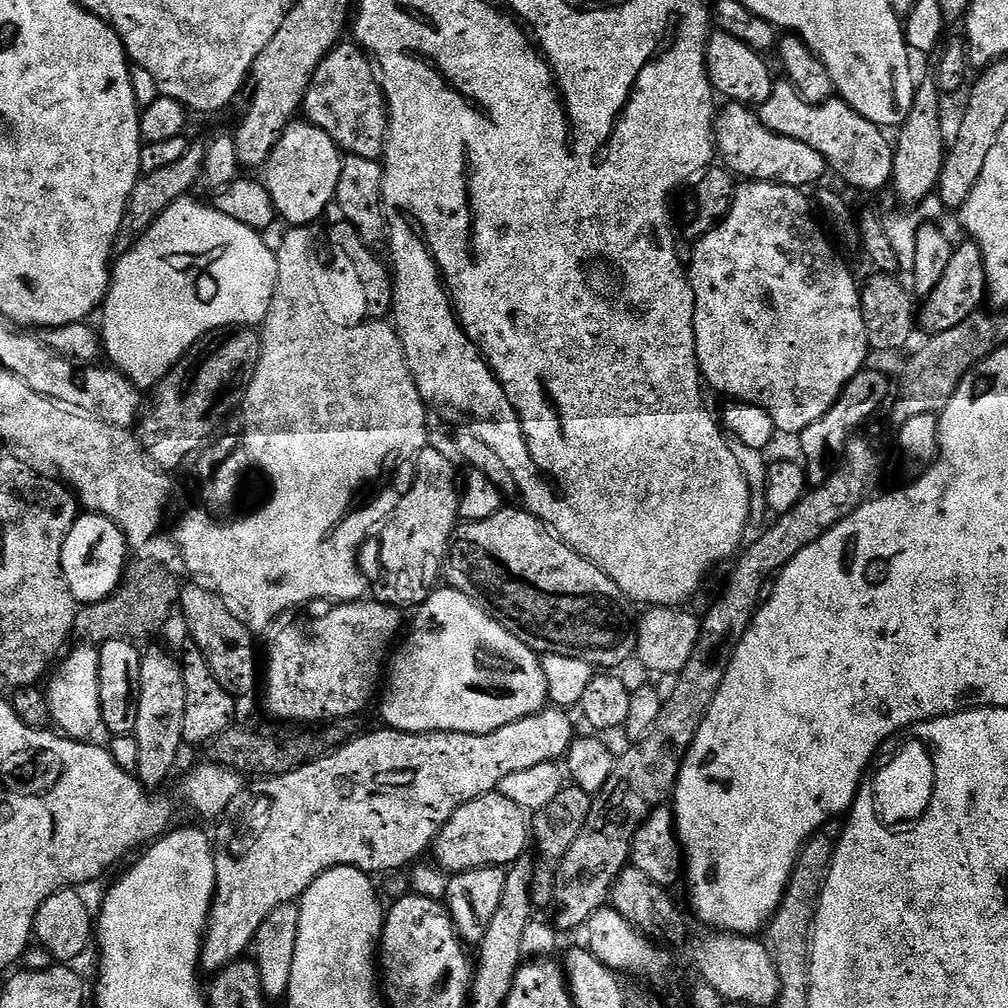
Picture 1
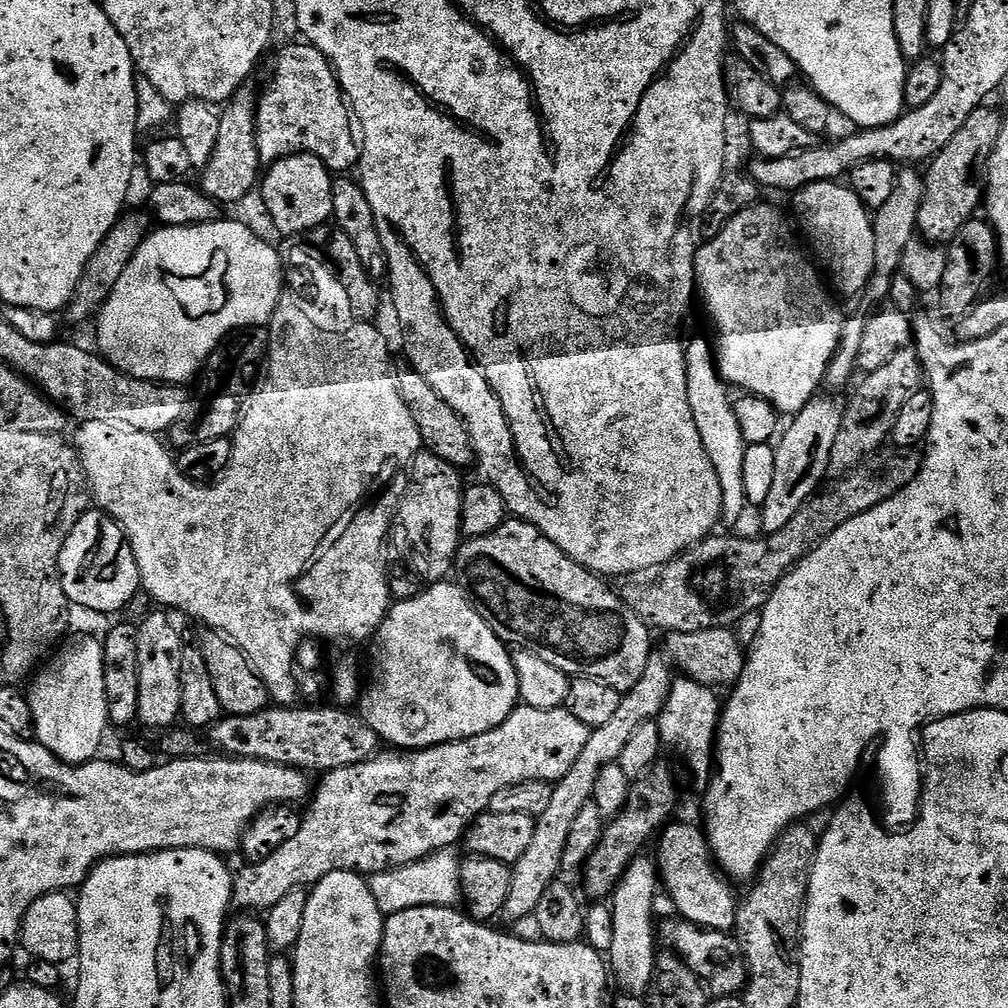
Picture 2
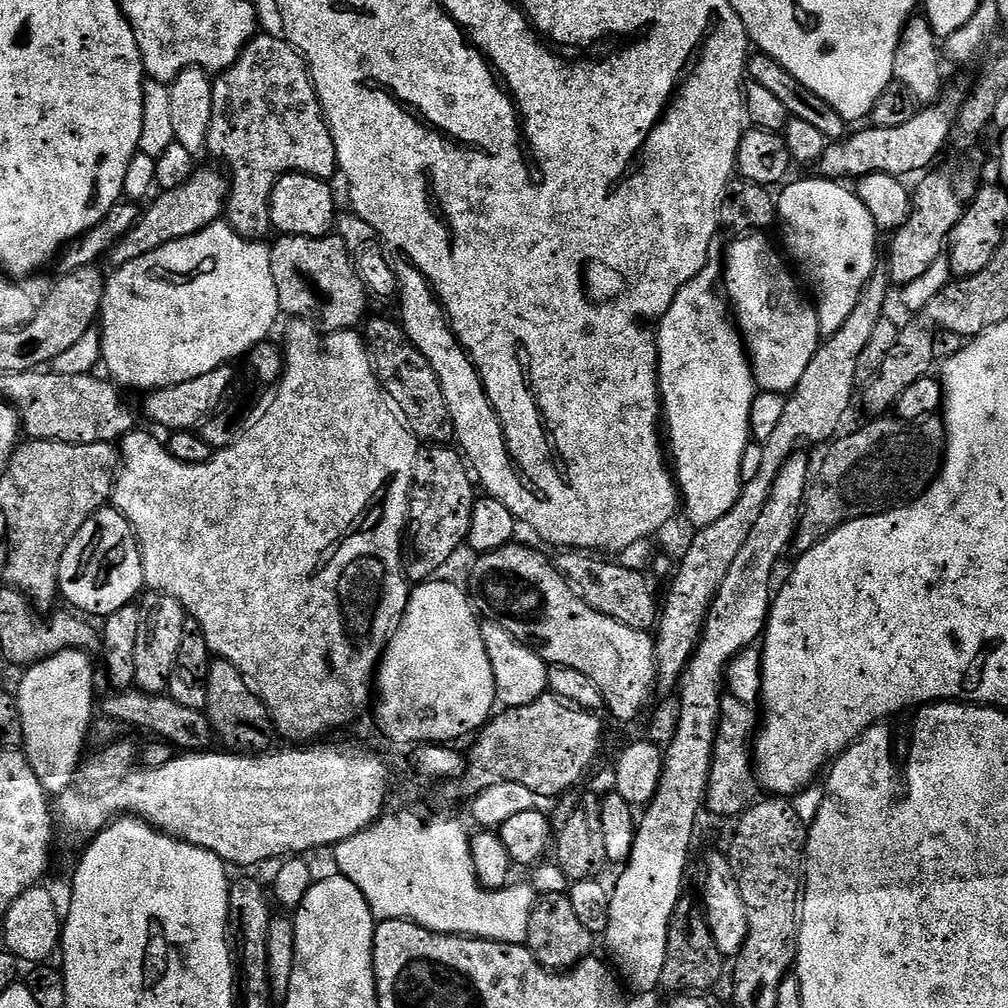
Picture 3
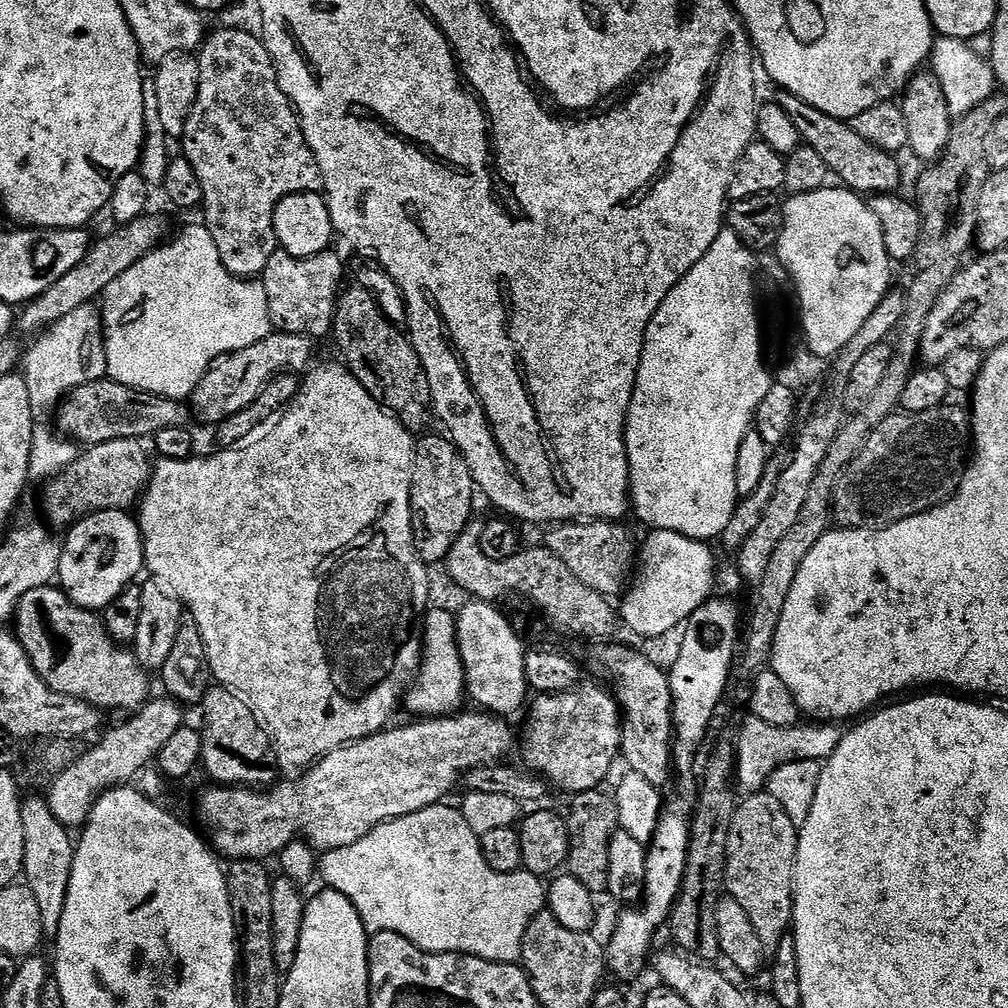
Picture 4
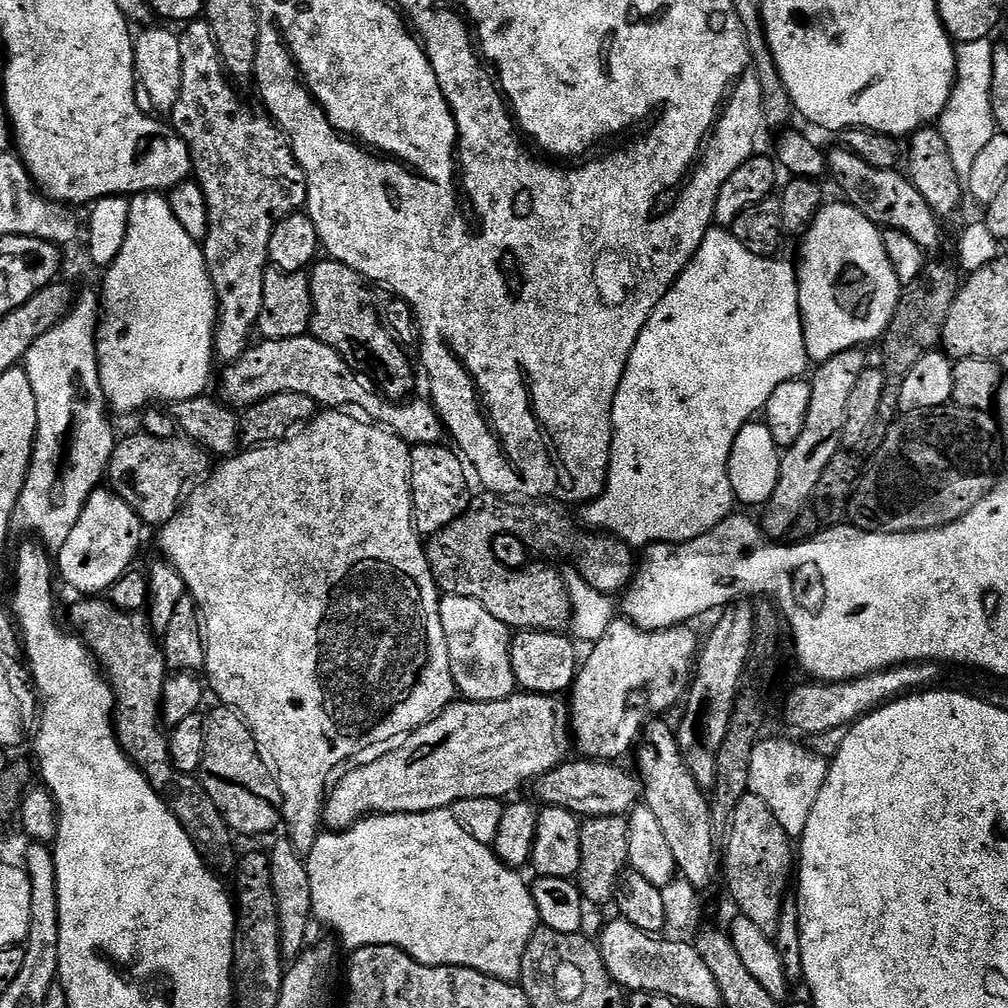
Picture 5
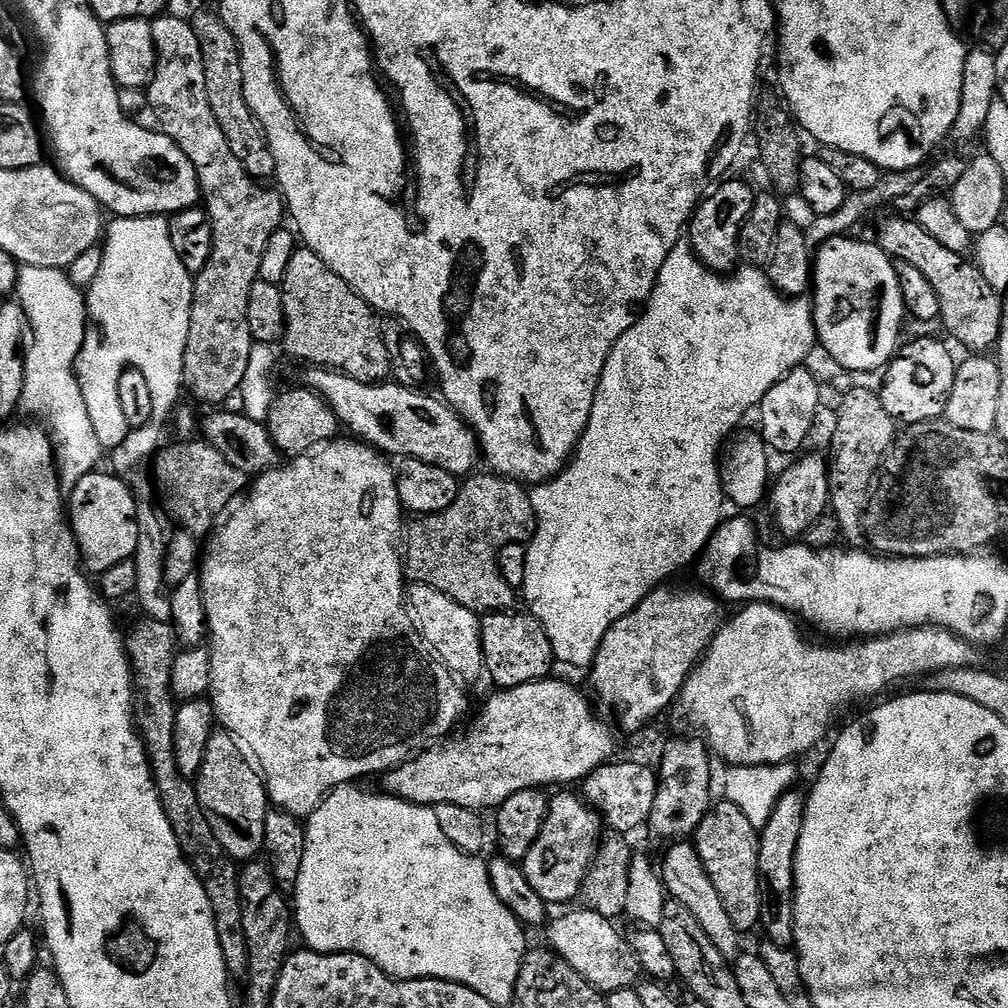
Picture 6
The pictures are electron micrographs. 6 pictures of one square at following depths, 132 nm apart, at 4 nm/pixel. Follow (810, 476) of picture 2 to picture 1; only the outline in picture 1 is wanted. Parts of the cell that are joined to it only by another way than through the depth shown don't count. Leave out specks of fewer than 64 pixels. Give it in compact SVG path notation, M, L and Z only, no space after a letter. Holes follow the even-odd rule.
M865 368L856 372L854 378L843 388L838 399L830 410L818 422L806 426L806 430L799 433L800 452L804 455L803 463L824 464L831 452L839 453L850 437L857 431L856 428L863 420L871 418L872 414L889 399L891 379L884 373L870 371Z

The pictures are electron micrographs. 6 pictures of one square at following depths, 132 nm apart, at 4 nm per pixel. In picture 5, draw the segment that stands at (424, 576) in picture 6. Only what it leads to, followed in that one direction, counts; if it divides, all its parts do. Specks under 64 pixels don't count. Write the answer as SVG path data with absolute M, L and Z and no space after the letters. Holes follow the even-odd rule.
M477 493L468 509L450 526L427 541L428 565L441 593L474 598L494 618L516 630L564 632L572 622L568 584L552 568L507 568L494 558L494 538L514 534L533 555L556 556L560 551L575 558L581 579L604 595L625 591L635 575L636 558L631 545L611 534L581 528L563 505L545 500L511 500L496 493Z

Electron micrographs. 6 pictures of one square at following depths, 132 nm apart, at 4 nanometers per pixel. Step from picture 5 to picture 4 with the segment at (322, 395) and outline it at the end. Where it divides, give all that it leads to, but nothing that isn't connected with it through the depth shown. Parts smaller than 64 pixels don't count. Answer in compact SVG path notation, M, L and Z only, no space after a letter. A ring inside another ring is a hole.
M273 330L269 336L262 338L262 342L254 342L254 346L246 346L237 352L220 356L192 391L191 415L195 419L197 416L204 424L212 424L211 426L219 426L226 418L234 418L234 414L246 410L246 406L250 406L254 398L262 394L264 387L275 376L303 373L313 363L312 344L314 340L311 336Z

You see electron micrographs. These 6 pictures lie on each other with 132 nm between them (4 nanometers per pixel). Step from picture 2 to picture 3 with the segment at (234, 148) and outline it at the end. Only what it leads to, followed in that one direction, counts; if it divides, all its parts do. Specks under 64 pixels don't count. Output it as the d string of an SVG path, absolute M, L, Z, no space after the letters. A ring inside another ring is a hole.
M204 166L197 167L196 173L190 177L186 182L182 182L182 186L178 186L178 190L170 190L169 192L160 192L157 195L157 200L153 202L152 205L147 209L146 207L141 211L139 220L136 221L136 224L130 230L130 234L126 234L118 241L118 243L113 246L112 251L110 253L110 260L113 260L113 265L119 266L122 264L129 264L130 262L134 262L134 258L142 258L142 254L150 254L154 250L158 250L162 246L166 246L170 242L174 242L175 240L181 240L182 238L190 238L194 234L198 234L202 230L206 230L206 226L210 226L211 224L217 223L225 215L226 205L228 202L228 177L225 175L223 171L215 172L212 168L204 168Z

